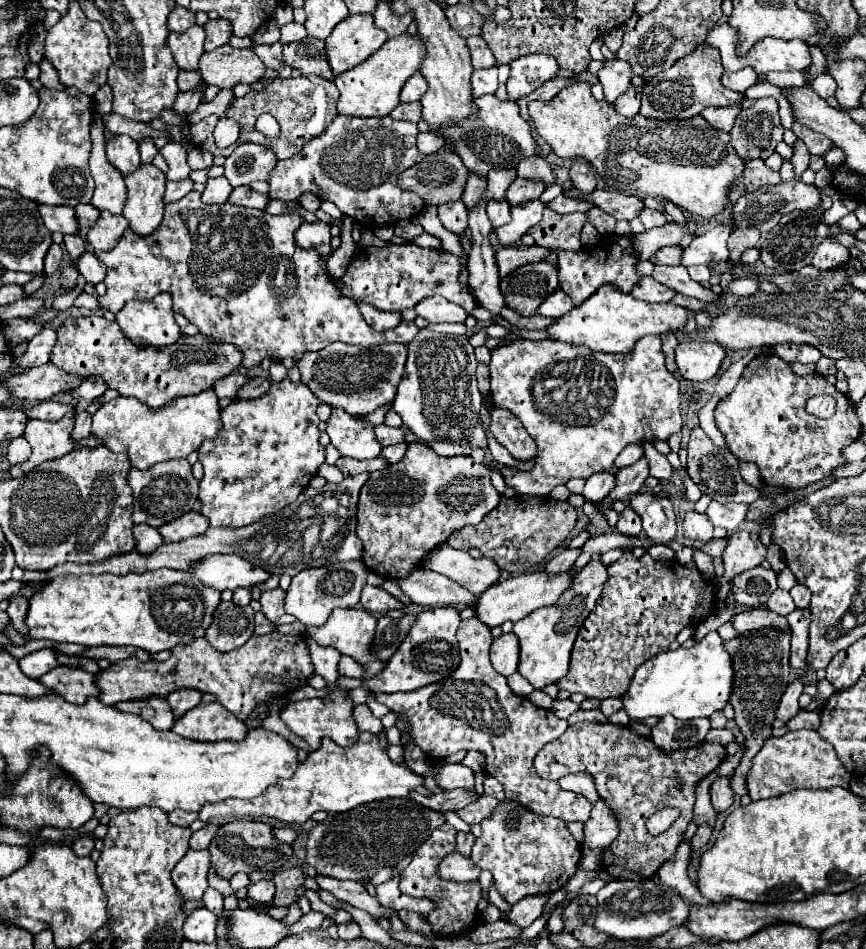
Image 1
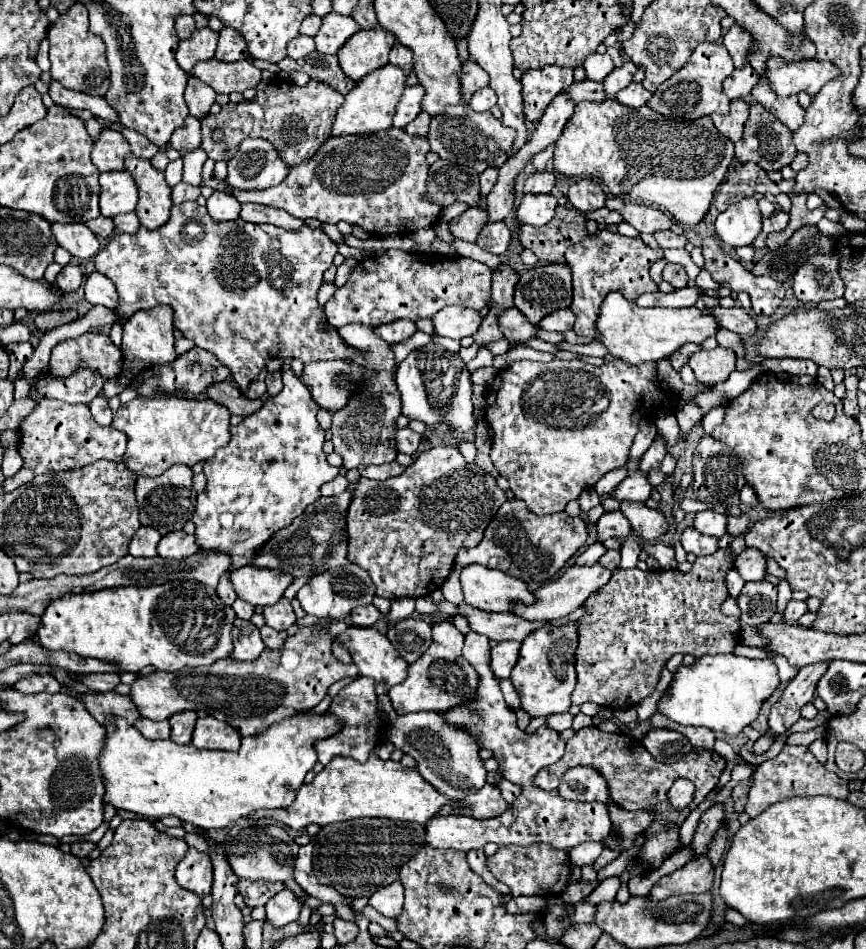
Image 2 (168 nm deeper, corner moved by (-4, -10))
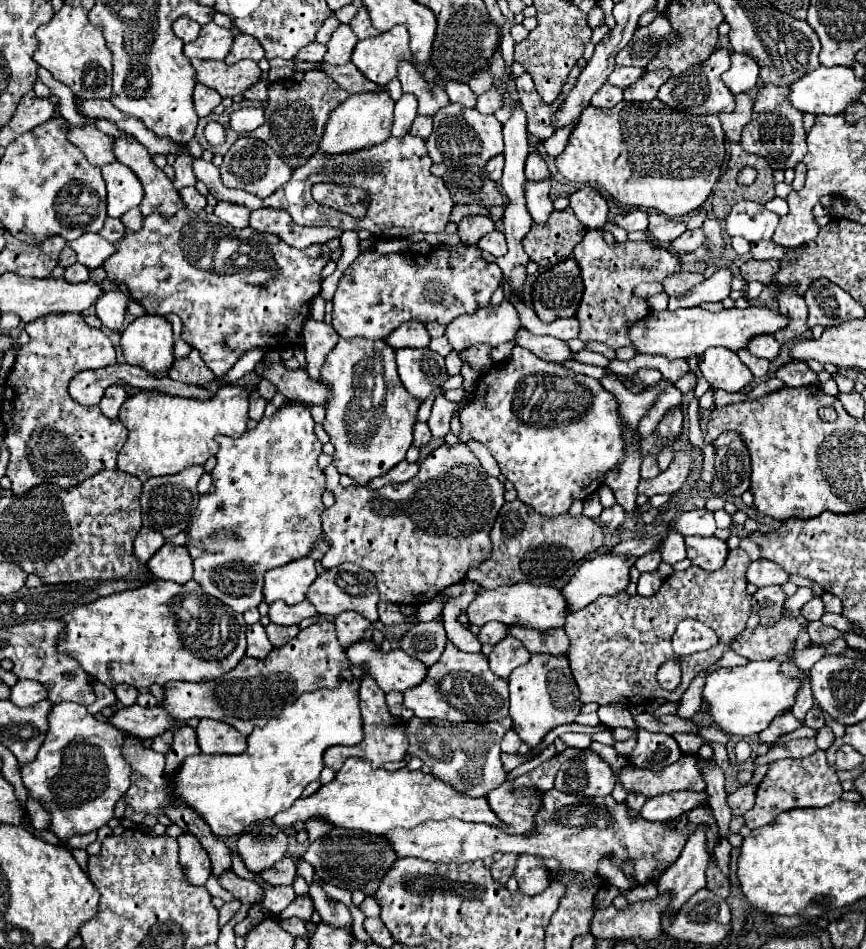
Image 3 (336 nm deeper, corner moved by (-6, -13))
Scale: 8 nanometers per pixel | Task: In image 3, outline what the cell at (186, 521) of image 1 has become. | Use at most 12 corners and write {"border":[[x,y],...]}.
{"border":[[166,542],[148,568],[160,580],[192,578],[186,546]]}

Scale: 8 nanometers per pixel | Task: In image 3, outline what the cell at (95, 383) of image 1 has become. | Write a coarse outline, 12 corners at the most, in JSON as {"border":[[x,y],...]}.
{"border":[[144,314],[122,332],[128,364],[172,366],[172,326]]}

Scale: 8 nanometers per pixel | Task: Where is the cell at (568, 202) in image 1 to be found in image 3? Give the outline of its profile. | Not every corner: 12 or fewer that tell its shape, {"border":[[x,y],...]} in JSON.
{"border":[[642,210],[616,214],[612,220],[626,232],[646,230],[648,214]]}

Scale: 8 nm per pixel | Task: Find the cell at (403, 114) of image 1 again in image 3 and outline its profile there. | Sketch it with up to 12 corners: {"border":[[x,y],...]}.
{"border":[[416,116],[410,134],[426,140],[432,116]]}

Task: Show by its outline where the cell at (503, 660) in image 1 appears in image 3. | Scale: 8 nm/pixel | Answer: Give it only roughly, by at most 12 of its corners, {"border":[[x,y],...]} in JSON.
{"border":[[518,638],[500,640],[490,660],[490,670],[508,678],[528,662],[530,652]]}

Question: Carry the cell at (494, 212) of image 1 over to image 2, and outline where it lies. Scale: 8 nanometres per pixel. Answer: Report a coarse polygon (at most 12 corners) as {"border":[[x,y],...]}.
{"border":[[504,221],[486,223],[476,241],[482,249],[506,251],[510,229]]}

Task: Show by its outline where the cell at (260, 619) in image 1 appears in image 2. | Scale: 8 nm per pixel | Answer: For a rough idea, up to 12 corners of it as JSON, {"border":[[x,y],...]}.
{"border":[[262,627],[262,641],[268,649],[280,649],[286,631]]}

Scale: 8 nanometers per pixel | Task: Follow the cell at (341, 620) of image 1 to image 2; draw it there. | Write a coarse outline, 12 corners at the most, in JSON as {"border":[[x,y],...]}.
{"border":[[348,627],[334,641],[350,651],[376,693],[408,675],[388,637],[374,627]]}

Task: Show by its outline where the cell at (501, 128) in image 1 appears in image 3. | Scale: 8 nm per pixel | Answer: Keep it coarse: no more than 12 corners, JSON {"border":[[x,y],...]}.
{"border":[[476,108],[434,114],[432,162],[484,166],[504,152],[502,124]]}

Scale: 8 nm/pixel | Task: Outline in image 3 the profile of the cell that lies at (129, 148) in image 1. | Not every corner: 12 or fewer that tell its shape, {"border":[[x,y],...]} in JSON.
{"border":[[70,126],[68,138],[90,164],[116,162],[114,138],[96,126]]}

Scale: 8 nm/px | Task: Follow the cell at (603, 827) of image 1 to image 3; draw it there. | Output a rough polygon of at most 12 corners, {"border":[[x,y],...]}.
{"border":[[662,794],[640,816],[666,822],[700,806],[706,794]]}

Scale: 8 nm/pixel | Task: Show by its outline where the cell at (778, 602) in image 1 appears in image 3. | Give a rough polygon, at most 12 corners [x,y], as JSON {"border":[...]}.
{"border":[[818,596],[804,604],[800,616],[804,620],[820,620],[824,604]]}

